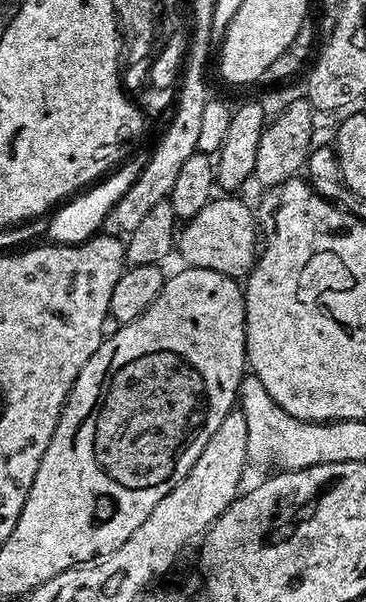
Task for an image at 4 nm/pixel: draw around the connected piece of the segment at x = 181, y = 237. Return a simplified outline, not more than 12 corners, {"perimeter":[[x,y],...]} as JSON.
{"perimeter":[[212,197],[178,231],[177,254],[246,279],[261,249],[257,214]]}

